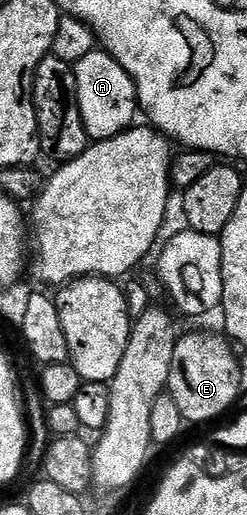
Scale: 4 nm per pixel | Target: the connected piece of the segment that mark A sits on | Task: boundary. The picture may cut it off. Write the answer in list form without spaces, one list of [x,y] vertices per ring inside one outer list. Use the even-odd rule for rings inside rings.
[[[94,50],[86,58],[76,61],[76,101],[82,114],[82,122],[88,131],[89,141],[109,140],[127,132],[137,123],[136,112],[141,111],[136,99],[136,83],[112,55],[103,50]]]

